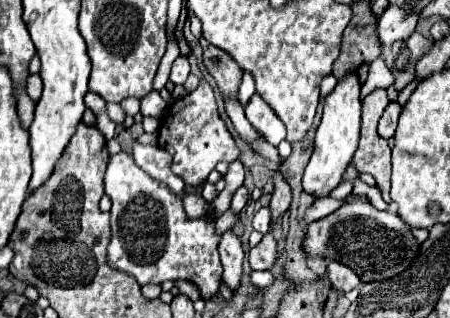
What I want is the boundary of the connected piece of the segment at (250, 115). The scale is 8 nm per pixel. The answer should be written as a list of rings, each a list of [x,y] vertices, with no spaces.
[[[257,94],[251,98],[251,102],[245,108],[245,116],[251,122],[251,126],[271,144],[279,146],[279,142],[285,138],[285,126],[283,122],[275,116],[275,112],[259,98]]]

